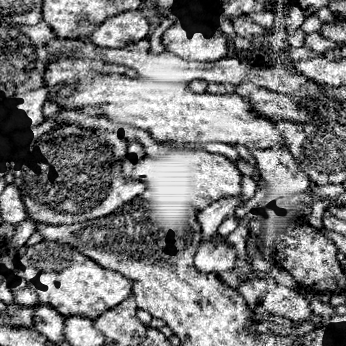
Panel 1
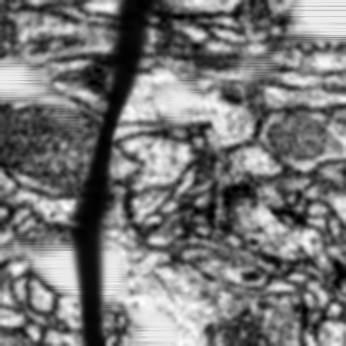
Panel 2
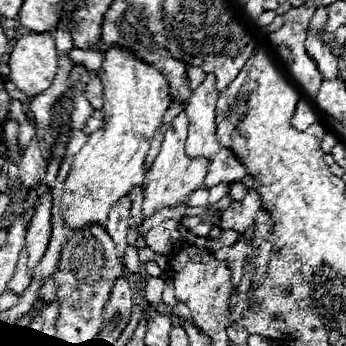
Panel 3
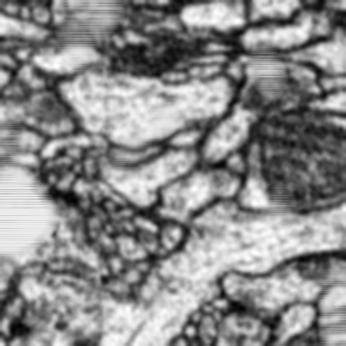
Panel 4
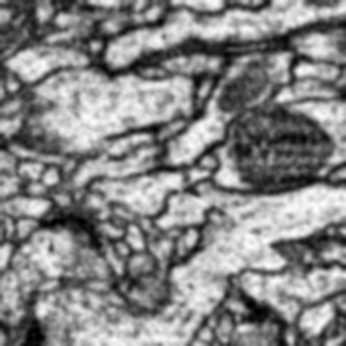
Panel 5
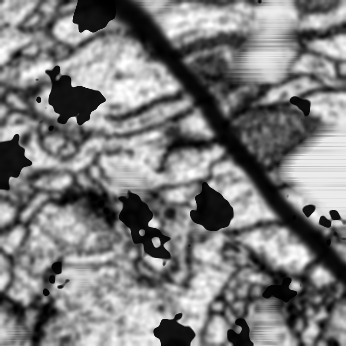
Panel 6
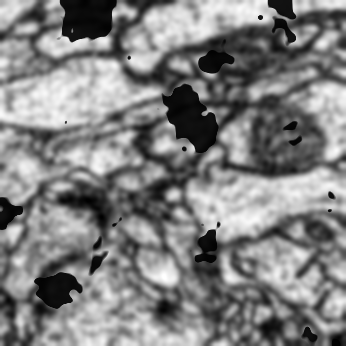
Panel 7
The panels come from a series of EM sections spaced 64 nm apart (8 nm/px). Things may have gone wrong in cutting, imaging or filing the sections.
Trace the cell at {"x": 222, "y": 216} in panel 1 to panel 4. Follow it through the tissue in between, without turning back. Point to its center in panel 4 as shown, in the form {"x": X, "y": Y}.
{"x": 173, "y": 235}

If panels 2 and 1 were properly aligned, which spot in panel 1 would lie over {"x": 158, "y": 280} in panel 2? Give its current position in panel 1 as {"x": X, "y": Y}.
{"x": 210, "y": 314}

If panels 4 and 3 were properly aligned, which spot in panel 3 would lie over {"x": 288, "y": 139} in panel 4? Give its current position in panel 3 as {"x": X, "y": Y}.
{"x": 196, "y": 25}

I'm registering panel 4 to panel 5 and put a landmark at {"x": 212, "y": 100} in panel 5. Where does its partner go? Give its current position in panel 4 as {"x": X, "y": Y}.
{"x": 237, "y": 100}

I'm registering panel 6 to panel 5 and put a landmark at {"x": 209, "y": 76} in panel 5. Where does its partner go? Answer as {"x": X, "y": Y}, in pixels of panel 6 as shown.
{"x": 209, "y": 74}

